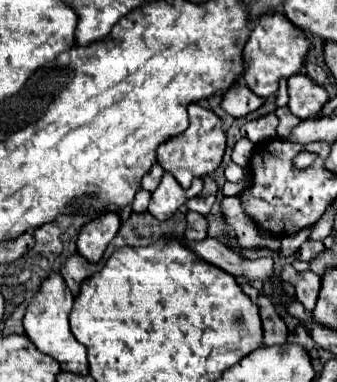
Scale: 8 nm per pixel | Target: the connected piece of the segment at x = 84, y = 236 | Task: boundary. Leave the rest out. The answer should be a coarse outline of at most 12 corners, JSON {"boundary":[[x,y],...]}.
{"boundary":[[115,212],[87,222],[77,240],[77,252],[99,262],[115,238]]}

